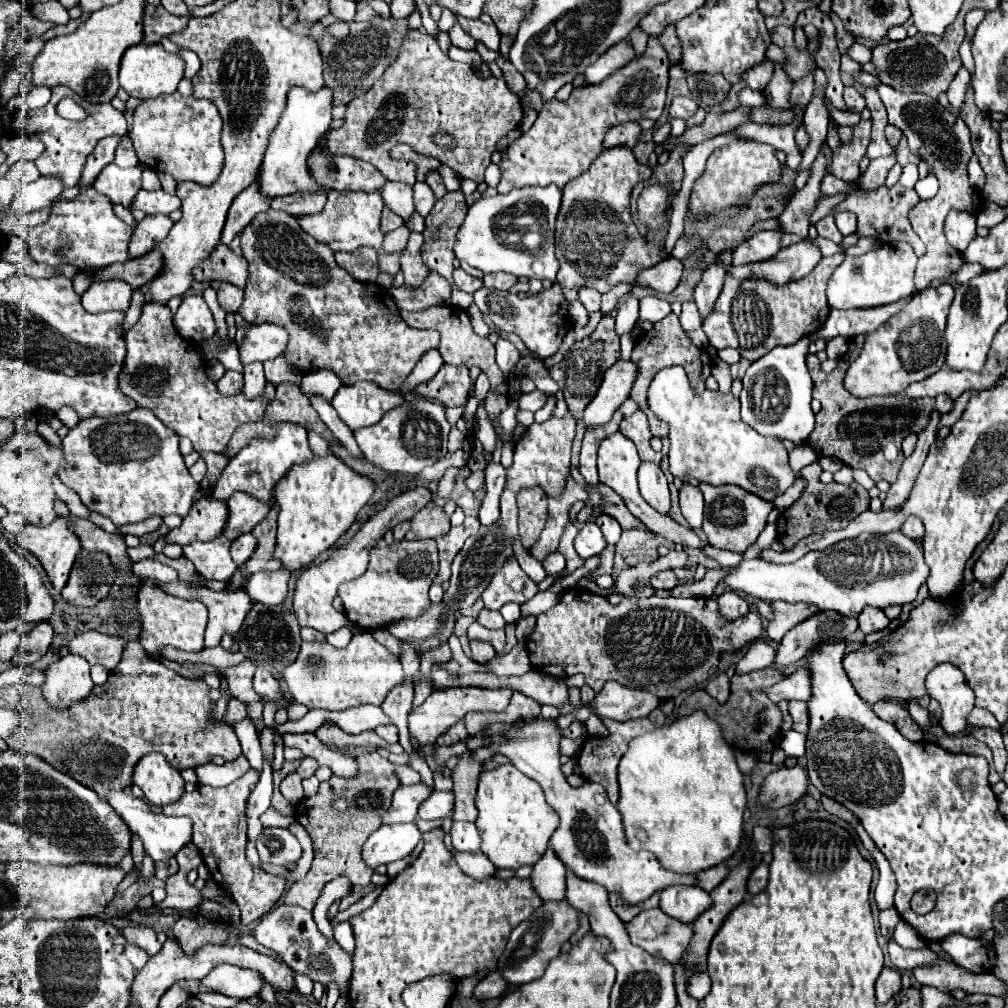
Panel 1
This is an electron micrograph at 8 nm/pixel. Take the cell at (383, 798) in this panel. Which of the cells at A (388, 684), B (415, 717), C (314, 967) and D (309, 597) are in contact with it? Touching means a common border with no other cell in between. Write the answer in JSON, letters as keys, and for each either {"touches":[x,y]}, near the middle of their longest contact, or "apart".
{"A":"apart","B":"apart","C":{"touches":[299,906]},"D":"apart"}

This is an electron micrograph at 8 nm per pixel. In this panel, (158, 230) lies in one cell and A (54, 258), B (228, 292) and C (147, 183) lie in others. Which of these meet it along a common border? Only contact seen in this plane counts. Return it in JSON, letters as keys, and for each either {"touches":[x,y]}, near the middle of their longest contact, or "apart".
{"A":{"touches":[129,242]},"B":"apart","C":"apart"}

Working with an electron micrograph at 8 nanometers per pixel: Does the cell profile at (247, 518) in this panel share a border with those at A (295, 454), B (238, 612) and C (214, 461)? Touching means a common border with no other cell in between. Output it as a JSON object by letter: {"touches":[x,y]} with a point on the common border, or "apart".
{"A":{"touches":[250,495]},"B":"apart","C":"apart"}

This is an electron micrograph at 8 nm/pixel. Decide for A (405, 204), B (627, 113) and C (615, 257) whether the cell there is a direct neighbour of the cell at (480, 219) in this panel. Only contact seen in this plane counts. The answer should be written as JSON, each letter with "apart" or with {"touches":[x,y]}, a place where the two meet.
{"A":"apart","B":{"touches":[531,185]},"C":{"touches":[554,238]}}

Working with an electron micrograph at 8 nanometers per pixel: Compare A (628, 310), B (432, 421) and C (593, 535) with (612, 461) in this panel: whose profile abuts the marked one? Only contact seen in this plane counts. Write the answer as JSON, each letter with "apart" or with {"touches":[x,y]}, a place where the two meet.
{"A":"apart","B":"apart","C":"apart"}

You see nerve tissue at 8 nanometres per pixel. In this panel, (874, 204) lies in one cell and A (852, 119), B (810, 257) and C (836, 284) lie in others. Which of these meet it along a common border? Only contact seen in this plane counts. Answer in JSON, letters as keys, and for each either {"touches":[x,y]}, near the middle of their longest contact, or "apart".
{"A":"apart","B":"apart","C":{"touches":[905,242]}}

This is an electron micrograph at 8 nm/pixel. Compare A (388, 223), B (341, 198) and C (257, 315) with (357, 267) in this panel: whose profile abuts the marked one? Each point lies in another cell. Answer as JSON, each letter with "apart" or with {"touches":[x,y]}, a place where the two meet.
{"A":"apart","B":{"touches":[362,248]},"C":{"touches":[349,272]}}

